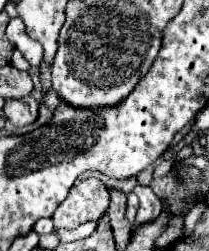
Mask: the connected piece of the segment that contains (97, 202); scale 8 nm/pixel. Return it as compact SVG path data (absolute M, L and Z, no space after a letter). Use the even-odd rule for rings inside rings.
M90 177L80 181L70 189L66 201L54 211L54 229L76 229L86 221L96 221L108 209L108 203L110 195L100 179Z

